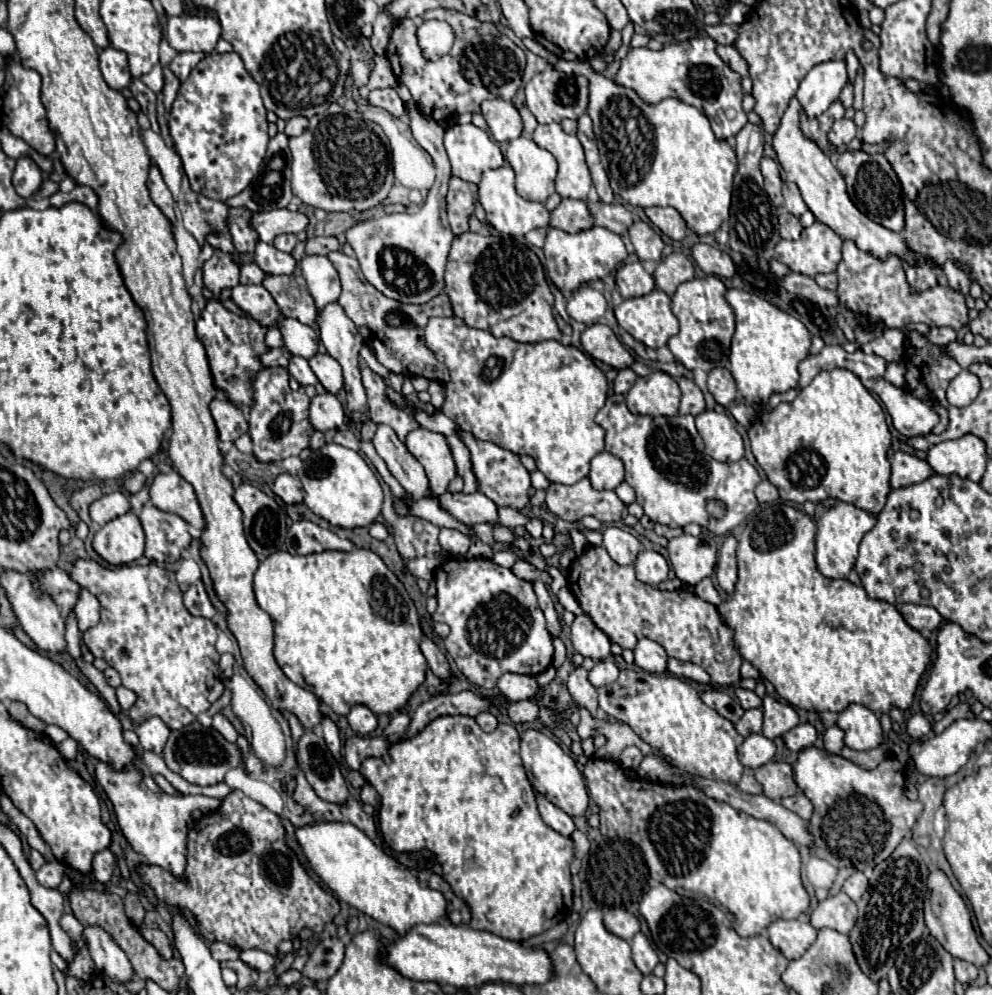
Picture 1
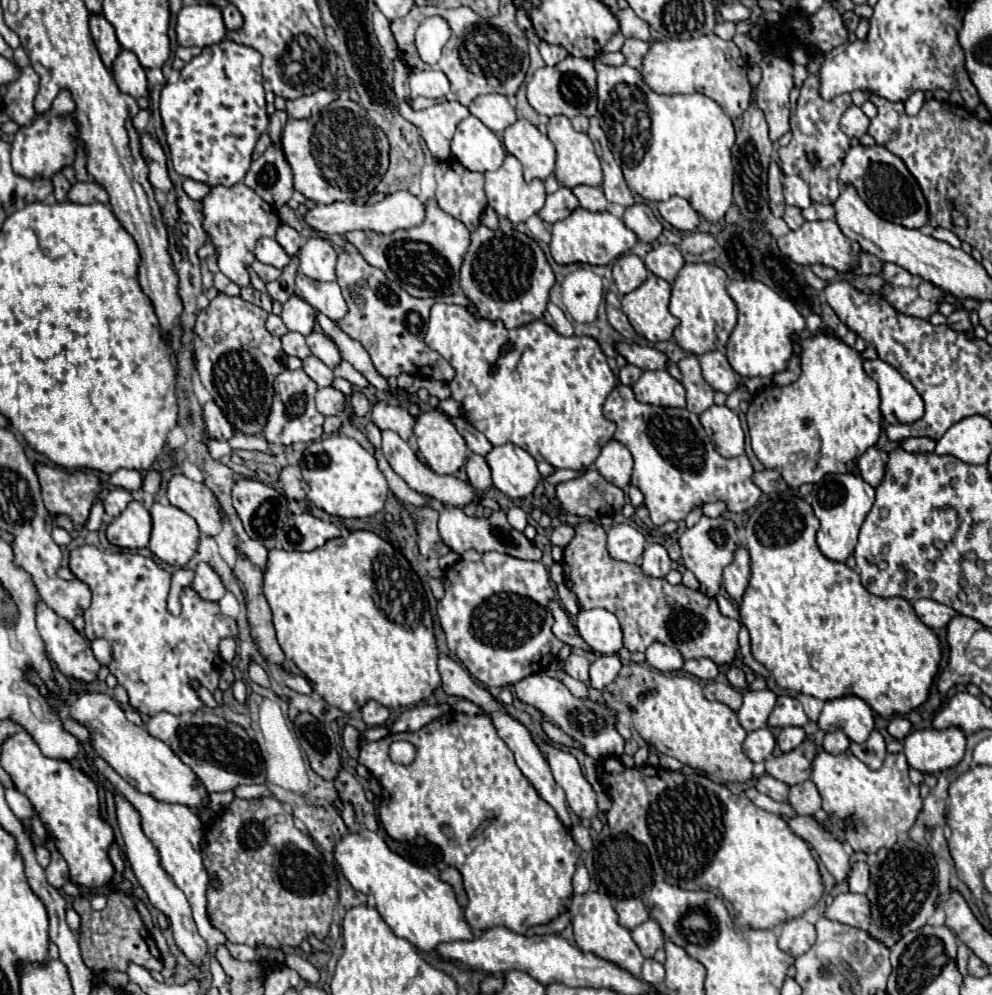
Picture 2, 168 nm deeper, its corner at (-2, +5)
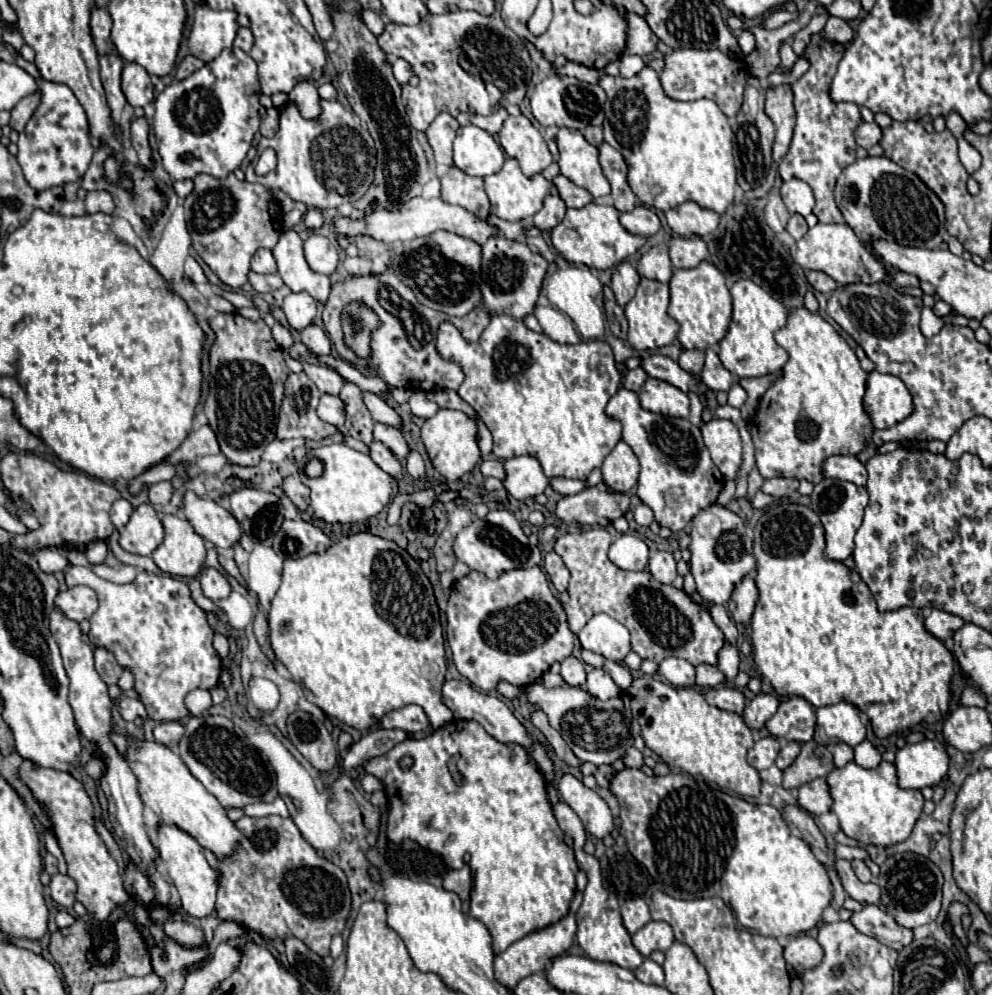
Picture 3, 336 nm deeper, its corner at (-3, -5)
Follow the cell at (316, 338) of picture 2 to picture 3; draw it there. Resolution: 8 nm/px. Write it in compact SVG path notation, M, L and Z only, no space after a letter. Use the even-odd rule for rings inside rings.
M309 324L307 328L301 330L301 338L303 338L303 344L307 348L311 348L315 354L329 354L331 352L329 334L321 326Z

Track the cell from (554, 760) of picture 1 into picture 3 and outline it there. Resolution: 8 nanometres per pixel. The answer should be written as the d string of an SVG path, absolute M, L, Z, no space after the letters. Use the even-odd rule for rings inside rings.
M565 774L557 782L557 790L561 798L577 812L585 830L595 838L605 838L615 828L613 816L605 800L591 788L587 788L581 780L571 774Z

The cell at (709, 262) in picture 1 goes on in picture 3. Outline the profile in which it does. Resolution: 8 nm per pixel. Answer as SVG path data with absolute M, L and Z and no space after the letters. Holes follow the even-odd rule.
M673 236L669 240L669 258L675 268L695 268L707 256L709 256L707 244L699 236L691 238Z

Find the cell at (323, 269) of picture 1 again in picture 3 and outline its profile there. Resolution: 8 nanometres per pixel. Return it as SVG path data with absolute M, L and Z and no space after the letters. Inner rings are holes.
M311 234L305 240L305 258L307 258L307 264L311 266L311 270L327 274L327 276L331 276L335 272L337 262L339 262L337 248L331 244L329 238L325 238L321 234Z

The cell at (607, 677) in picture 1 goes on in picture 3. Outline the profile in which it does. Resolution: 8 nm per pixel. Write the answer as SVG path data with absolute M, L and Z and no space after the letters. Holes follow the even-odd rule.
M593 668L587 672L585 688L595 698L601 698L601 700L609 700L621 692L621 690L617 690L617 684L613 682L613 678L609 678L609 674L605 674L605 670L601 670L601 668Z

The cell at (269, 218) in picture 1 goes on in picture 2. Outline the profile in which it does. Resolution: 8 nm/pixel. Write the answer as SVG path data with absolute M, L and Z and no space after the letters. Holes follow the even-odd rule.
M394 192L390 196L386 196L382 202L378 204L354 204L354 202L334 202L334 204L316 204L314 208L310 208L302 222L316 230L316 232L324 232L324 234L346 234L348 230L374 230L374 232L382 232L382 234L390 234L398 228L412 228L416 224L420 224L424 220L424 204L412 196L410 192Z

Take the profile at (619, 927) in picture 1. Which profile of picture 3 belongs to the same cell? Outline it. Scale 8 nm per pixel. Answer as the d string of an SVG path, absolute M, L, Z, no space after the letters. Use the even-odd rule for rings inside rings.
M643 898L625 900L621 906L621 916L623 916L623 926L627 928L629 934L635 934L641 926L645 926L651 920L649 908Z

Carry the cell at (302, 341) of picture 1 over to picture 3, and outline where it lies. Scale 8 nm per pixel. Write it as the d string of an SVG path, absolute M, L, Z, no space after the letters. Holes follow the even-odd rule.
M291 292L289 296L285 296L281 310L287 314L291 328L301 332L305 326L309 326L313 322L315 304L317 302L307 292Z

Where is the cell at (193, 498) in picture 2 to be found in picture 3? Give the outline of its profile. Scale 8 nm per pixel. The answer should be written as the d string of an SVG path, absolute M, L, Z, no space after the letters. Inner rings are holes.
M187 492L183 498L185 516L199 536L213 542L215 548L225 550L239 544L241 526L231 512L221 508L217 502L199 498L193 492Z

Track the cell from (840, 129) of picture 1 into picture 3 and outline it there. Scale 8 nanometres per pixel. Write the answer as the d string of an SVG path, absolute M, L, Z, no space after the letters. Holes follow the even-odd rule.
M863 122L859 124L859 128L855 130L855 140L859 146L863 148L871 148L875 144L879 144L879 140L883 138L883 132L881 132L881 126L875 124L875 122Z

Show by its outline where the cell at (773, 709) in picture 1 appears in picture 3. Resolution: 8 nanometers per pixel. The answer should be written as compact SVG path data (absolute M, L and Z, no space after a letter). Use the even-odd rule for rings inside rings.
M791 696L779 704L777 712L765 722L771 736L789 742L809 742L815 730L813 706L799 696Z

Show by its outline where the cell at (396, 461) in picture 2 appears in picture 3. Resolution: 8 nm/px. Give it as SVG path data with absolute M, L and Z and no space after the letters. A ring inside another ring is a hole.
M371 442L371 444L367 444L367 448L369 448L369 456L373 458L373 462L379 468L389 472L393 478L401 478L401 464L397 462L397 458L393 458L393 454L387 446L383 446L381 442Z

